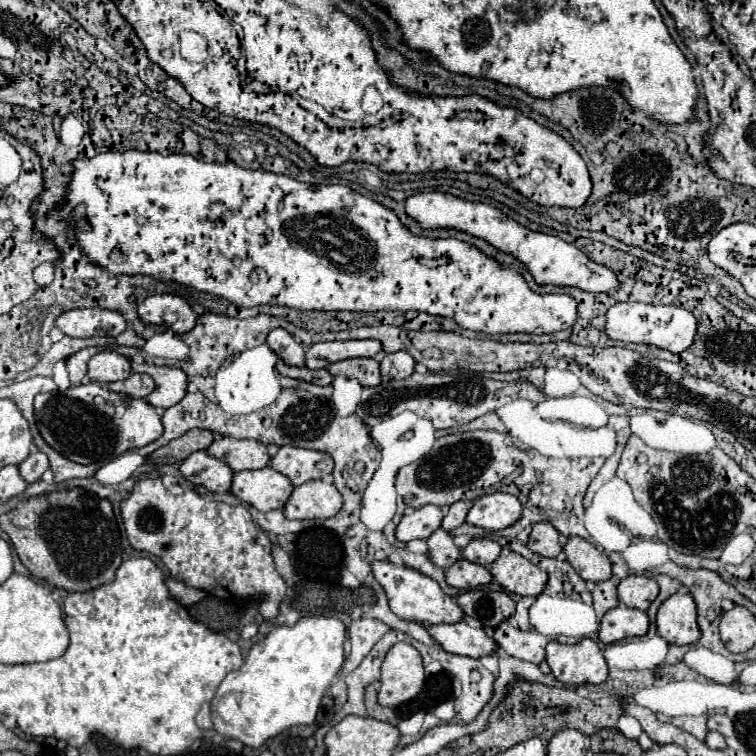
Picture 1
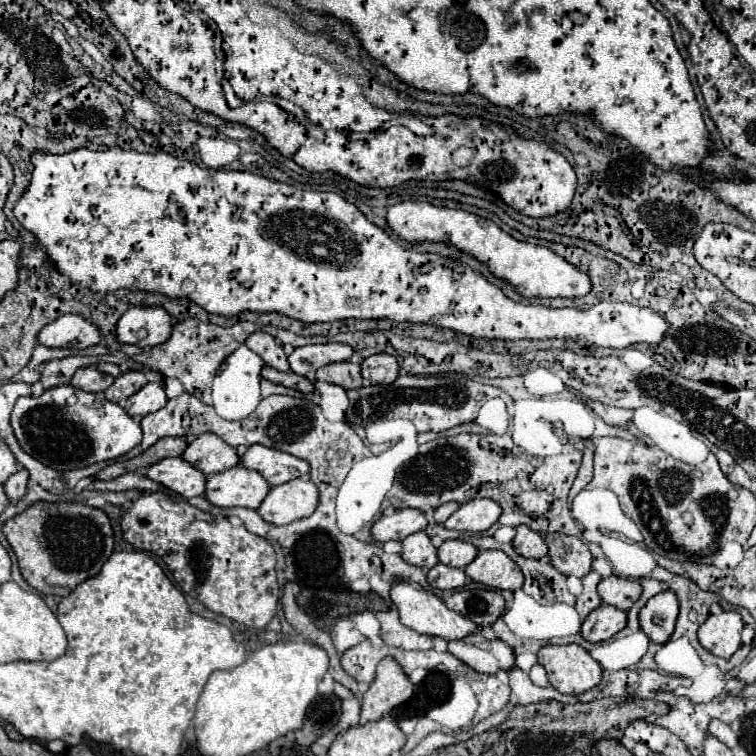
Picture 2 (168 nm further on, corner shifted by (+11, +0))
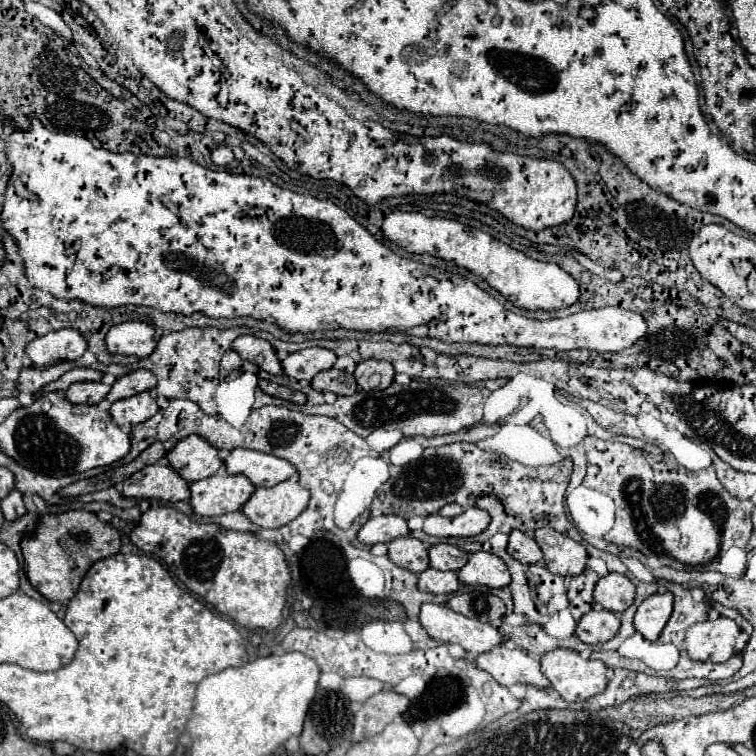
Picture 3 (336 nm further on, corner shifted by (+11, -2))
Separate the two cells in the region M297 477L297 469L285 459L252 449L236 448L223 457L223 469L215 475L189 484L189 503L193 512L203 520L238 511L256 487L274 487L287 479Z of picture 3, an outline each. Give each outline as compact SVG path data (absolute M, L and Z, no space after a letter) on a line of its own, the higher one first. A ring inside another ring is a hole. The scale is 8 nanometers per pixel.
M236 448L223 457L223 469L230 475L244 475L256 487L274 487L297 477L297 469L285 459L252 449Z
M224 469L215 475L189 484L189 503L193 512L203 520L238 511L255 486L244 475L230 475Z

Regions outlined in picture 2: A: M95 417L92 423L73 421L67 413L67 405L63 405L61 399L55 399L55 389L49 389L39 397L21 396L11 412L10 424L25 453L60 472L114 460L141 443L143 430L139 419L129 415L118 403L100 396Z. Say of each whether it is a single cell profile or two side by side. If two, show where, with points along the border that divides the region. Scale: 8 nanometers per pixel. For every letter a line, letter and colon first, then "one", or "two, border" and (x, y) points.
A: one

